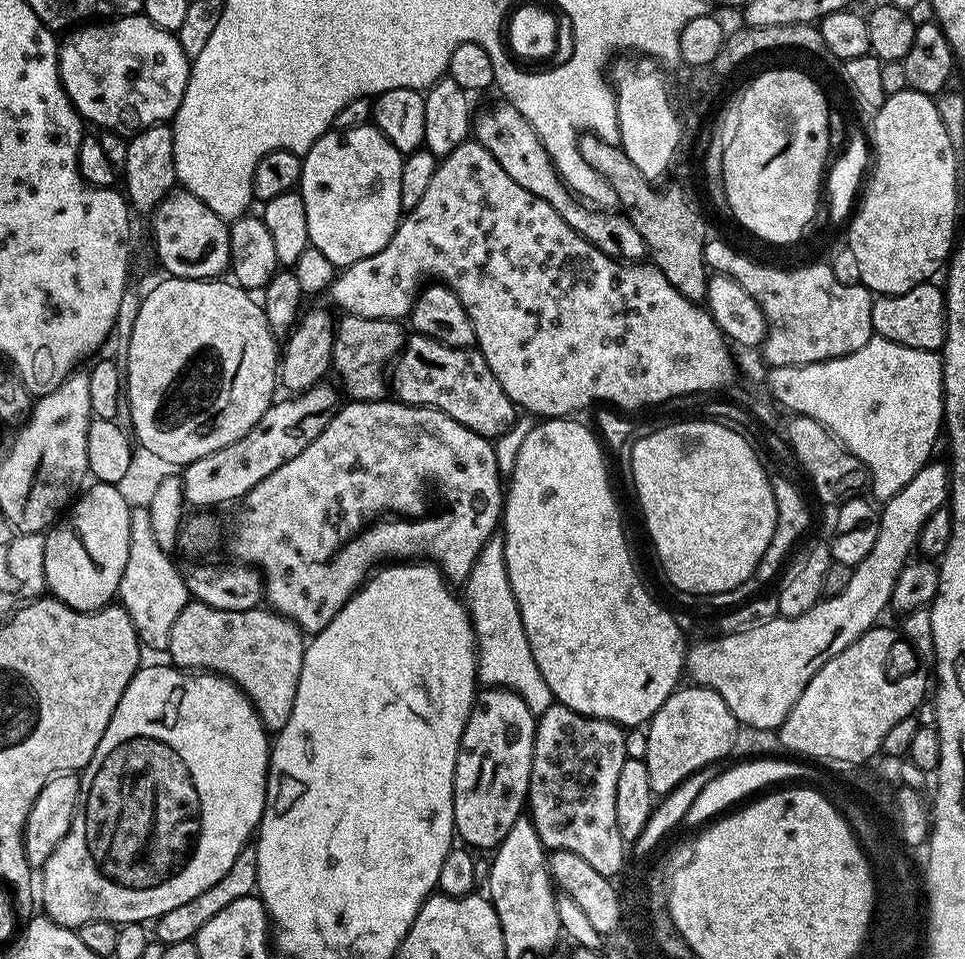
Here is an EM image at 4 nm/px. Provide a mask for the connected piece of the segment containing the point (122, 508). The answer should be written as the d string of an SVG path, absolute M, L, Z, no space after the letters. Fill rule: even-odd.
M99 482L93 485L93 488L85 487L77 495L67 515L53 524L44 536L47 591L79 612L105 608L117 599L130 549L131 507L119 494L117 485Z

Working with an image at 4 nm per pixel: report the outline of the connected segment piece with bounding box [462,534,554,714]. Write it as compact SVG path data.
M494 534L478 550L478 558L474 558L474 566L462 585L462 599L476 635L477 681L490 688L509 688L520 695L532 713L545 712L554 703L554 697L550 686L546 686L546 678L542 678L542 670L538 670L538 662L534 662L534 654L530 654L530 642L526 642L522 614L514 590L510 590L503 535Z

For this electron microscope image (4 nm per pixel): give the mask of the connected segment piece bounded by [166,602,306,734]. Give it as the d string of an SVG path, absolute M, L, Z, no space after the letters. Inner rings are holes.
M189 602L170 629L166 656L175 667L214 672L233 680L248 695L265 728L275 734L286 726L290 710L294 710L305 647L306 636L300 627L267 606L230 610ZM272 652L284 652L284 656L272 656Z

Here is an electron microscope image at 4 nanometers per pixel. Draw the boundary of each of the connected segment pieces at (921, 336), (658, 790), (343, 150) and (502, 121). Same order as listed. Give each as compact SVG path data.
M936 282L919 284L914 290L897 296L877 295L872 302L872 331L875 335L902 346L935 352L943 349L948 325L948 311L944 305L944 289Z
M691 686L677 687L676 691L662 702L646 725L648 745L644 761L650 770L650 786L657 797L663 798L675 790L686 778L703 770L711 763L731 757L736 744L738 725L730 706L712 688Z
M371 123L360 124L356 128L330 130L324 136L316 139L314 146L310 146L310 150L303 153L302 163L300 165L300 183L298 185L302 202L306 202L306 230L308 231L309 245L322 250L322 254L326 254L326 258L330 258L330 262L334 262L337 266L347 266L358 262L362 258L370 258L370 254L378 254L378 250L382 250L382 246L386 246L386 242L390 242L390 238L395 234L396 228L400 225L402 219L400 203L402 202L403 165L404 156L402 153Z
M500 102L497 108L488 108L485 112L477 111L474 116L474 139L477 144L486 146L490 154L526 190L530 190L542 202L554 206L558 214L568 225L574 229L586 242L590 242L602 254L621 262L640 262L648 256L646 242L642 242L642 234L634 230L634 222L630 222L627 216L616 210L601 210L593 208L584 203L579 196L576 196L568 187L560 181L556 173L556 167L552 164L550 154L542 146L538 134L534 134L534 126L518 114L515 104Z

